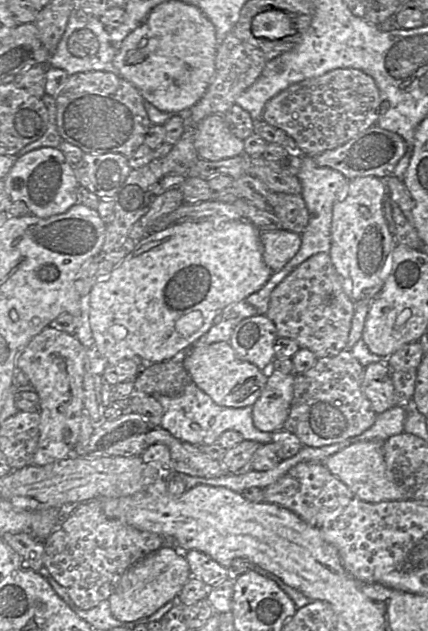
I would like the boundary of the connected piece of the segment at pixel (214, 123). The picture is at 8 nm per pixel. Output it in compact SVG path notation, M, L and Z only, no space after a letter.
M221 114L206 117L197 127L194 140L201 160L220 161L244 155L244 142L237 138Z

